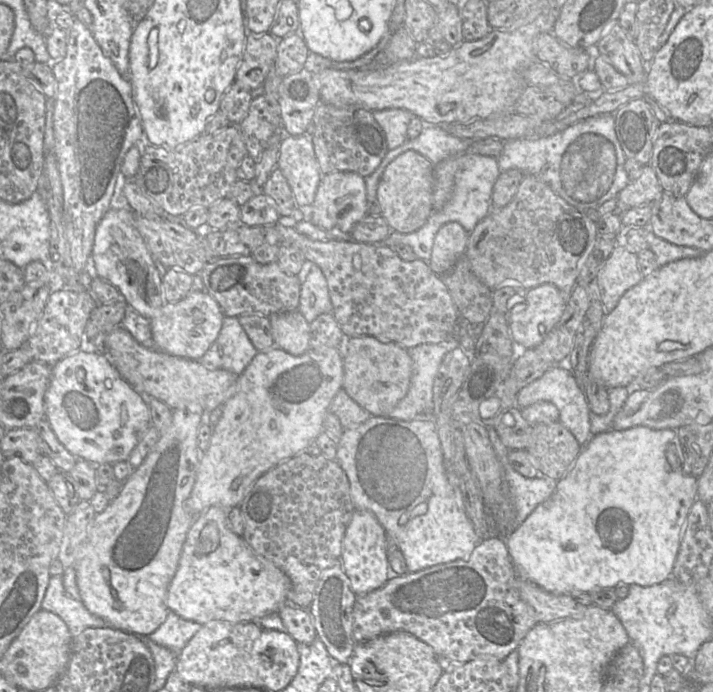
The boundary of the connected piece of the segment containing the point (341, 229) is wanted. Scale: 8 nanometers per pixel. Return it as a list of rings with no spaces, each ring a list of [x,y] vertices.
[[[353,172],[323,175],[312,206],[312,224],[331,233],[335,240],[352,240],[350,231],[367,215],[365,179]]]

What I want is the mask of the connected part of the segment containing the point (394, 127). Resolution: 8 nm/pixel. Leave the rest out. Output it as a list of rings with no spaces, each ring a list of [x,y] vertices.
[[[391,108],[372,112],[374,119],[385,133],[388,149],[402,145],[407,139],[408,125],[414,114],[408,110]]]

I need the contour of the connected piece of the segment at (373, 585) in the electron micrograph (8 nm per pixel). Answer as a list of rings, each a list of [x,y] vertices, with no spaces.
[[[354,510],[342,542],[341,564],[356,595],[376,590],[389,578],[400,576],[389,568],[386,531],[376,517],[367,510]]]

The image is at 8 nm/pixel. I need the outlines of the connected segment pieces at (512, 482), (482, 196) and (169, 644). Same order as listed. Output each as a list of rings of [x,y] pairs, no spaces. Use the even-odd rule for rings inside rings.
[[[492,427],[487,428],[491,444],[507,475],[510,500],[514,510],[514,528],[516,528],[537,505],[546,501],[552,495],[557,480],[548,476],[527,478],[515,471],[508,462],[509,449],[502,443]]]
[[[472,152],[459,154],[458,170],[455,177],[455,186],[451,199],[439,211],[433,211],[426,223],[415,232],[402,234],[393,232],[383,242],[385,246],[402,243],[412,248],[418,259],[429,262],[435,236],[438,230],[446,223],[457,222],[469,234],[476,225],[487,216],[493,207],[492,191],[493,186],[501,171],[498,166],[497,158],[477,155]]]
[[[170,611],[166,620],[146,639],[179,653],[201,627]]]

